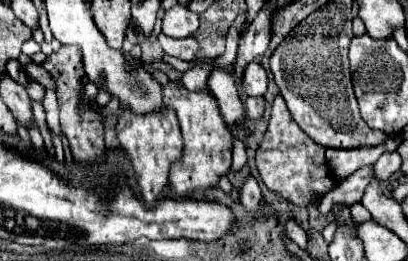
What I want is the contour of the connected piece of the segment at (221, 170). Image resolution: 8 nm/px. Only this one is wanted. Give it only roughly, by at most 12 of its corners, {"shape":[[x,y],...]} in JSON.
{"shape":[[164,85],[184,139],[170,185],[186,195],[230,171],[232,133],[208,89]]}

